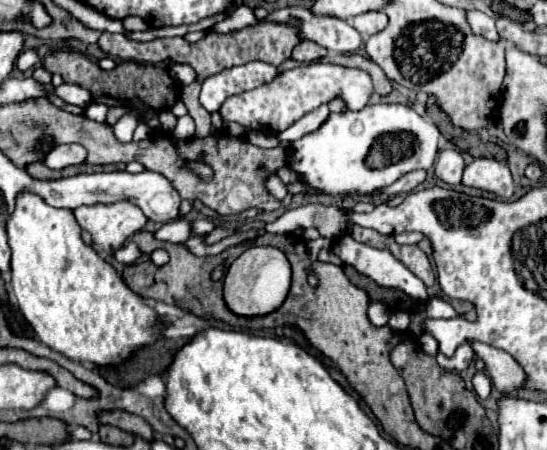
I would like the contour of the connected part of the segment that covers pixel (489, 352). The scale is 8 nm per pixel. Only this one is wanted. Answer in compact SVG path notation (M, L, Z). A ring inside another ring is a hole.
M473 341L471 345L473 345L477 357L485 361L485 367L493 381L493 387L499 393L509 395L519 389L525 389L527 373L523 373L523 367L509 353L495 349L487 343L479 343L479 341Z

